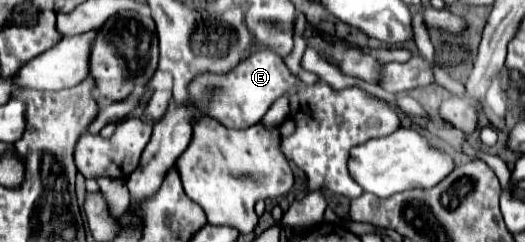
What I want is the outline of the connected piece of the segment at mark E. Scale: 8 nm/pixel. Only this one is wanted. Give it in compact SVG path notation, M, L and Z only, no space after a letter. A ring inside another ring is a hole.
M262 48L256 50L254 54L250 54L248 58L244 58L238 66L234 66L230 72L226 74L212 74L212 72L204 72L200 76L196 76L190 84L188 84L188 92L192 96L200 96L202 100L206 98L206 88L210 86L222 86L222 90L226 90L226 94L218 94L220 98L214 98L214 106L210 106L210 116L216 118L222 126L226 128L248 128L259 123L262 116L270 110L270 106L282 96L286 94L290 100L290 118L294 120L296 128L294 134L290 134L288 138L282 138L280 148L282 154L288 160L294 160L294 164L308 176L308 184L312 188L328 188L336 194L342 196L350 196L350 198L358 198L364 190L354 182L354 178L348 172L348 156L350 150L370 138L380 138L380 136L388 136L392 132L396 132L398 128L402 128L402 118L400 118L400 110L372 94L368 94L364 88L360 86L348 86L342 90L334 90L328 82L324 82L322 78L318 78L314 84L306 84L302 82L296 74L290 72L290 68L286 66L284 58L278 56L274 50L270 48Z

